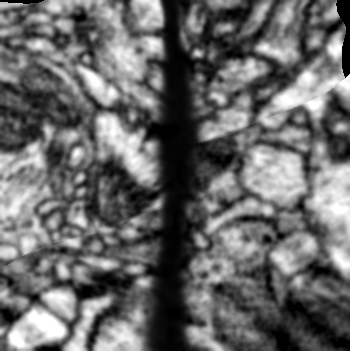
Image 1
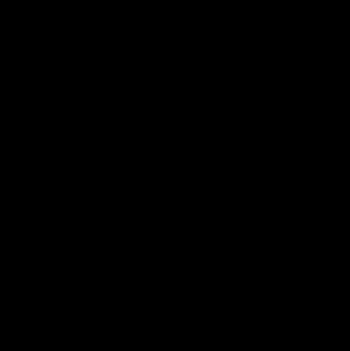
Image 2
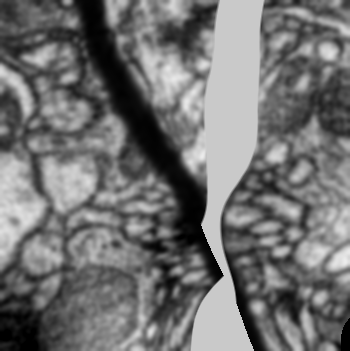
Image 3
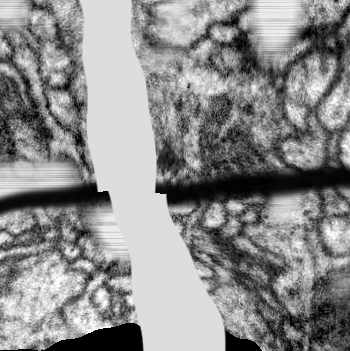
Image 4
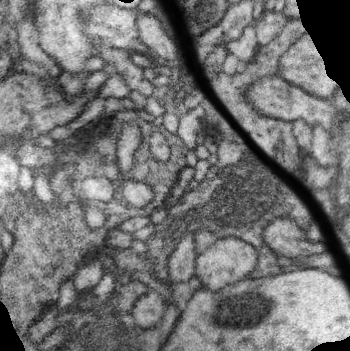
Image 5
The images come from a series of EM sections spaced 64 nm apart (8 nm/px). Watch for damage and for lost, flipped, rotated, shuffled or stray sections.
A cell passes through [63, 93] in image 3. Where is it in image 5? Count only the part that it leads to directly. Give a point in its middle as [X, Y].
[284, 239]

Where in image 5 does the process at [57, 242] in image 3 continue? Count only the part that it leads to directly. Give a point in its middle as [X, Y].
[148, 312]

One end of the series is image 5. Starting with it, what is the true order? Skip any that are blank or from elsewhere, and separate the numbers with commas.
5, 4, 1, 3

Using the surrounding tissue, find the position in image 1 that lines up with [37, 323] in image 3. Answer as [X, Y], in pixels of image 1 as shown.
[288, 317]

